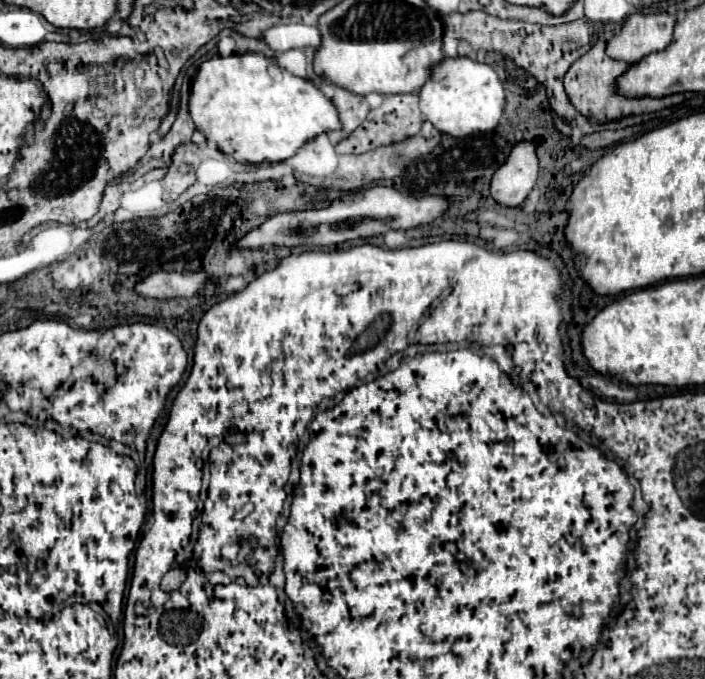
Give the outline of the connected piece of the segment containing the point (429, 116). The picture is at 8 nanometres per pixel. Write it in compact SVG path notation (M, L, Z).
M467 56L443 58L437 62L437 66L431 66L429 78L419 92L419 108L423 118L429 120L437 130L455 138L493 130L499 124L503 106L505 92L495 70Z

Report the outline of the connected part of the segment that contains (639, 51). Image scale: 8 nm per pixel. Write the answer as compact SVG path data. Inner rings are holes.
M631 14L623 28L607 42L605 52L613 60L635 64L651 52L663 50L673 36L675 20L661 14Z

